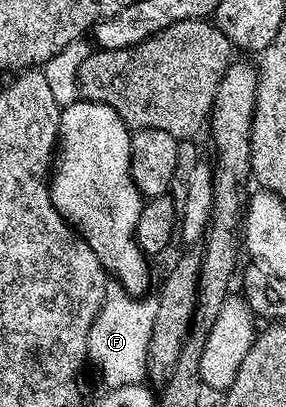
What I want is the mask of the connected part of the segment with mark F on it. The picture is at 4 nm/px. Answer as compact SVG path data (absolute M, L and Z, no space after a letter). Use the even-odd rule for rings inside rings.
M115 279L109 280L102 311L98 311L88 336L88 361L96 364L108 389L138 385L145 380L150 335L154 331L154 315L158 315L155 296L133 295L126 292Z

